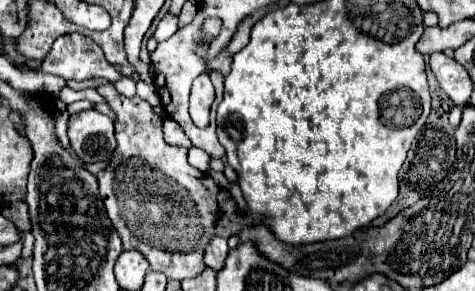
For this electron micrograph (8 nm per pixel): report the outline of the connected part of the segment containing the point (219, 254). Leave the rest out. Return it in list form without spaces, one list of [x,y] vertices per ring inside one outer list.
[[[215,236],[215,238],[209,242],[207,250],[205,250],[205,264],[207,264],[211,270],[219,272],[219,270],[223,268],[223,264],[225,264],[227,254],[229,254],[227,240],[225,240],[225,238]]]

